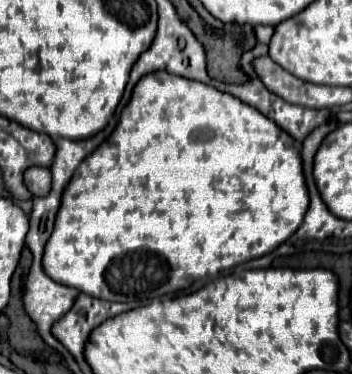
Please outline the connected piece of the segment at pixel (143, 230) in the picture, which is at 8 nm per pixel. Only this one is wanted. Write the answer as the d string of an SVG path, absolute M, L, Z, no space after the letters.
M153 72L135 84L111 138L83 160L65 186L41 264L55 282L101 300L151 300L187 288L189 278L211 276L273 252L301 226L307 206L301 156L289 134L231 94Z

